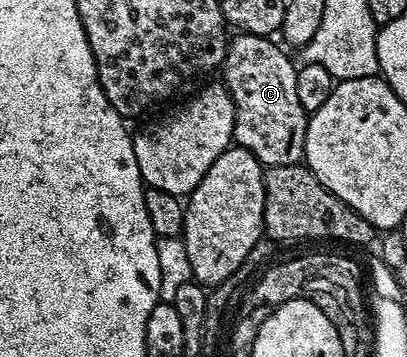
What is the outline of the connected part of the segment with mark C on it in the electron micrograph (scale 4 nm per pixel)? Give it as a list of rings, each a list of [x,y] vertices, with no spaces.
[[[242,32],[235,35],[226,45],[226,57],[222,60],[221,79],[234,103],[233,143],[248,150],[263,166],[270,168],[288,168],[303,163],[306,154],[306,122],[308,113],[300,106],[296,95],[298,68],[286,57],[285,47],[277,48],[270,36],[254,36]]]

